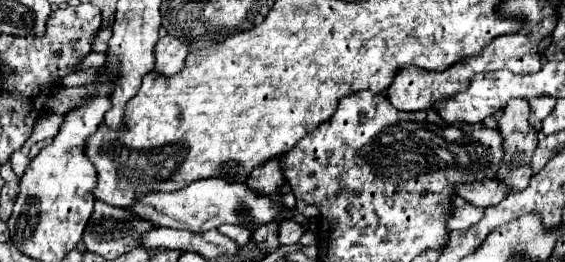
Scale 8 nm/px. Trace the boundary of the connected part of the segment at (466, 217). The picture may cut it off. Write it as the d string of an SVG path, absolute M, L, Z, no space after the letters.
M456 197L454 201L456 201L454 213L452 213L452 219L448 223L450 231L472 227L484 217L484 207L472 207L472 203L468 203L466 199L460 199L460 197Z

